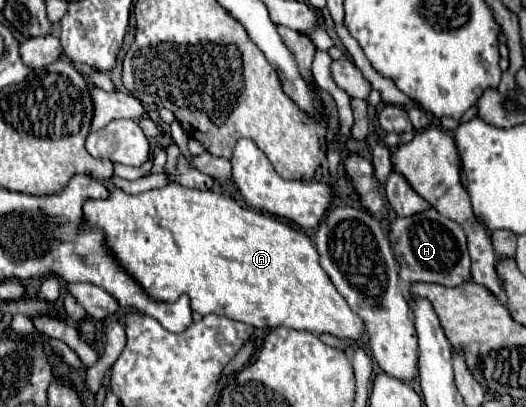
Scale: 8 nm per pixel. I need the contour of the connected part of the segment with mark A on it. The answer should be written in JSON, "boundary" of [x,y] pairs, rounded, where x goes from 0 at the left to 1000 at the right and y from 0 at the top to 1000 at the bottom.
{"boundary":[[[333,447],[257,482],[238,477],[226,462],[211,462],[207,472],[203,491],[162,496],[162,555],[184,555],[203,575],[203,604],[226,649],[291,737],[333,742],[344,722],[356,722],[363,762],[382,776],[420,771],[485,806],[542,801],[663,835],[683,835],[694,821],[694,791],[663,757],[622,668],[610,658],[599,600],[584,575],[561,565],[557,555],[530,545],[511,526],[462,511],[420,472],[352,462]]]}

